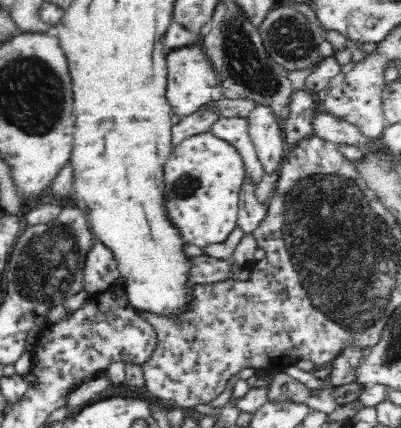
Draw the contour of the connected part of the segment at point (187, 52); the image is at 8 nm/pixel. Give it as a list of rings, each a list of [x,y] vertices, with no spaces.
[[[198,44],[170,51],[167,61],[167,97],[174,114],[186,117],[214,101],[216,95],[219,94],[218,80],[209,59],[206,58]]]

